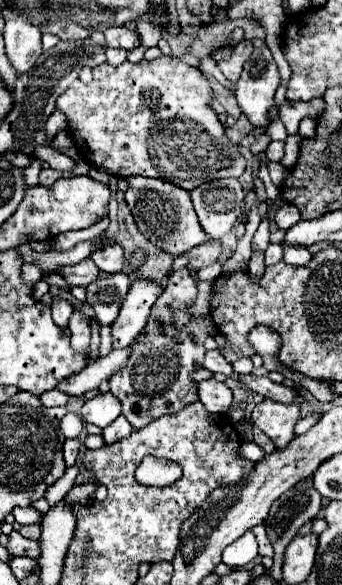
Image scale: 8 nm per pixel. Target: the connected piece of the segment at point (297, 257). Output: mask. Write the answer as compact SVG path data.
M284 246L284 262L294 266L306 266L310 262L312 254L304 246Z

